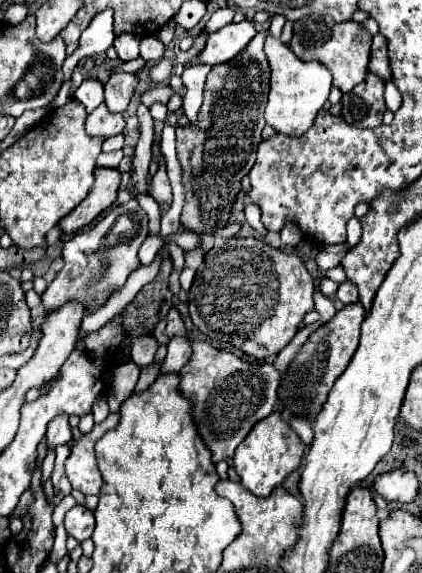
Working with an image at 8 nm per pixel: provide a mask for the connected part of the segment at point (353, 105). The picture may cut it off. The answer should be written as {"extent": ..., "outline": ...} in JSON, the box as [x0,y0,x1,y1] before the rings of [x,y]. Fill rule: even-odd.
{"extent":[342,72,384,128],"outline":[[[372,72],[362,84],[342,96],[342,116],[356,128],[380,126],[384,110],[384,80]]]}

